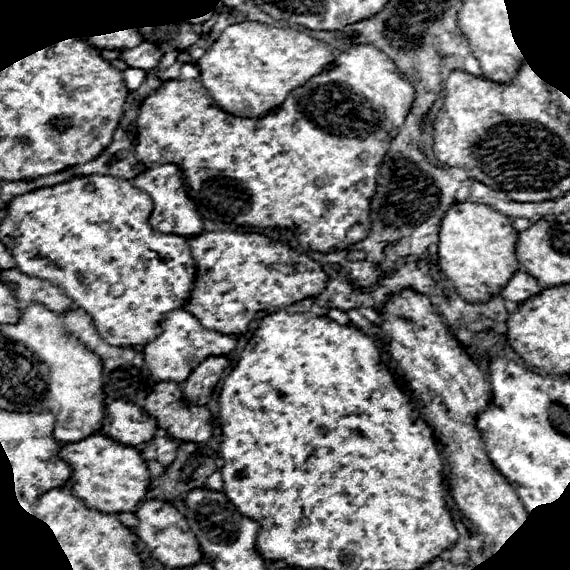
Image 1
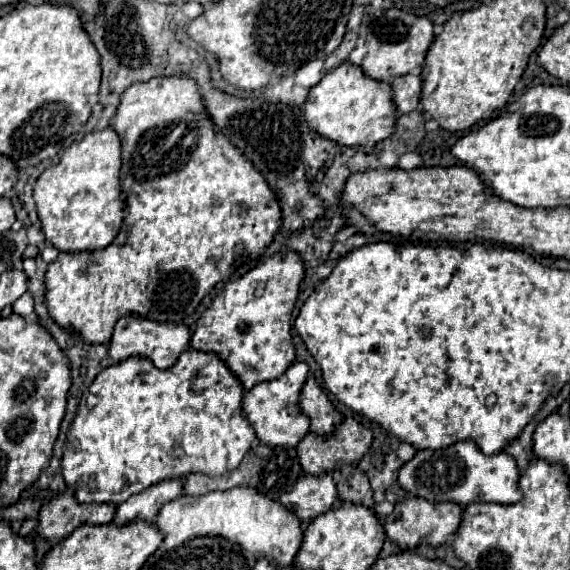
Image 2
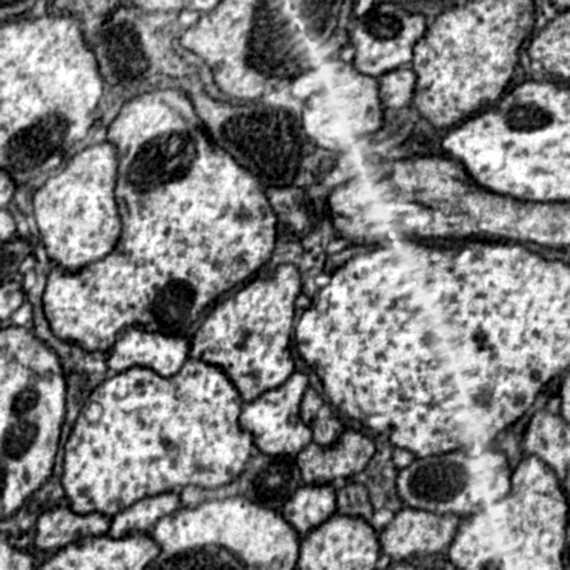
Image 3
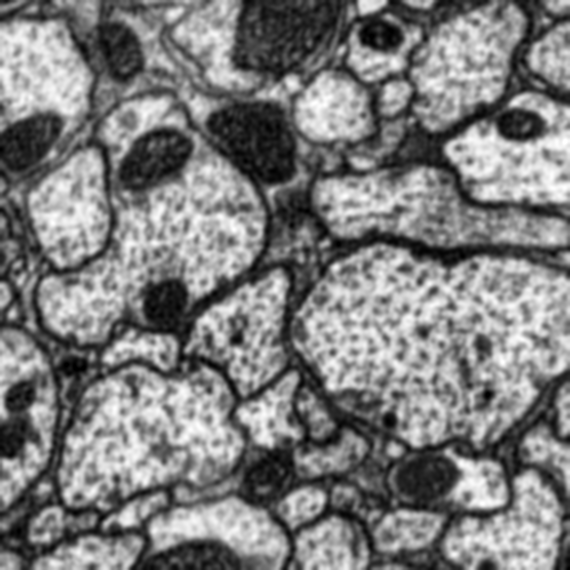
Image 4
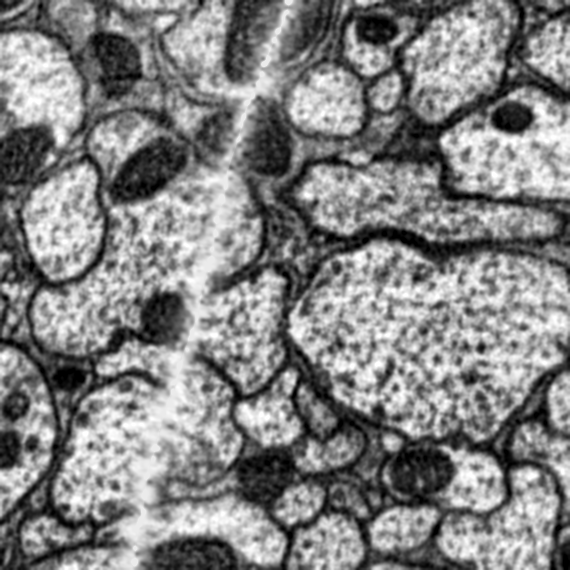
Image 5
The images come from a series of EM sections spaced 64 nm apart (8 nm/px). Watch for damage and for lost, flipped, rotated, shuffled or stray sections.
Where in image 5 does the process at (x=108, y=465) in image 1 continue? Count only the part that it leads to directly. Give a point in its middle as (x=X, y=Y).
(x=335, y=545)

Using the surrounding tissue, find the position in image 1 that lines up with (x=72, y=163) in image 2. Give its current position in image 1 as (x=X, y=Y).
(x=273, y=40)

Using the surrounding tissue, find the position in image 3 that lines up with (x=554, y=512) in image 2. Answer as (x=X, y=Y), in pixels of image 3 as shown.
(x=551, y=505)

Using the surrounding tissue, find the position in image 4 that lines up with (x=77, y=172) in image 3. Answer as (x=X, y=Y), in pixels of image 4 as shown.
(x=74, y=165)

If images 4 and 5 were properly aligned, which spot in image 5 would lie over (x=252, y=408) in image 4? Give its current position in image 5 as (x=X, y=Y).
(x=254, y=401)

